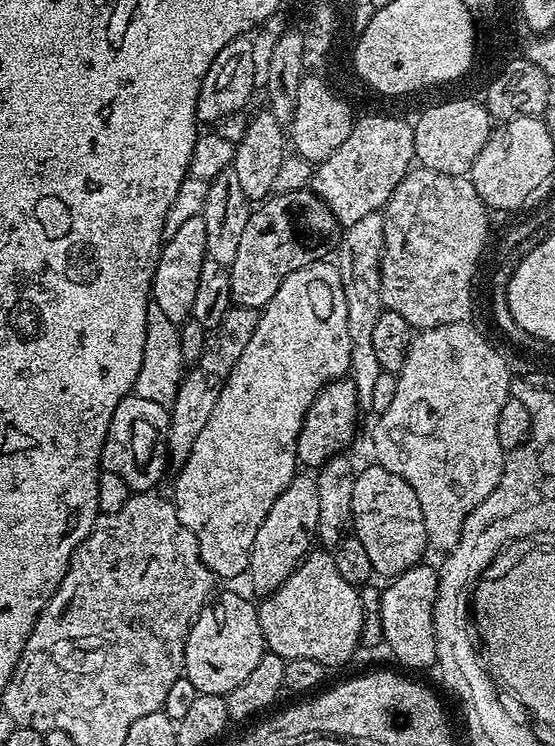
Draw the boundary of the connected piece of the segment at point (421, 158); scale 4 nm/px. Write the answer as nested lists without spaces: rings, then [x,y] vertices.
[[[479,99],[476,100],[448,100],[445,104],[436,104],[426,109],[414,120],[412,133],[415,159],[423,167],[451,176],[471,173],[472,163],[478,158],[482,146],[486,146],[488,135],[494,127],[494,120],[485,105]]]

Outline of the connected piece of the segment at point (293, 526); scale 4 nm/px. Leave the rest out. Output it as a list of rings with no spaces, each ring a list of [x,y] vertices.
[[[297,474],[288,483],[286,490],[278,494],[274,506],[270,506],[270,514],[266,514],[266,522],[258,526],[258,538],[254,538],[246,576],[252,579],[253,586],[260,594],[273,592],[282,586],[282,582],[286,582],[286,578],[290,578],[290,574],[294,574],[294,570],[313,547],[317,526],[318,482],[315,475]]]

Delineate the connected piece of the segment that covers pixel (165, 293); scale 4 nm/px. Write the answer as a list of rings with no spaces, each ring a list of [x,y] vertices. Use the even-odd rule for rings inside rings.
[[[203,215],[186,218],[186,222],[182,222],[181,228],[173,236],[167,237],[163,241],[160,256],[156,259],[150,300],[151,303],[158,306],[158,310],[162,310],[162,314],[166,314],[166,318],[170,318],[170,322],[174,322],[177,326],[191,317],[192,307],[194,306],[194,293],[198,291],[198,277],[202,275],[202,262],[206,259],[207,254],[206,222]]]

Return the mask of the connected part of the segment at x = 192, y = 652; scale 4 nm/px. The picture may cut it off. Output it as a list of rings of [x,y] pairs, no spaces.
[[[222,592],[200,611],[192,624],[186,638],[184,675],[194,682],[197,693],[227,697],[234,686],[239,686],[254,671],[254,666],[258,666],[266,645],[258,622],[257,605],[236,592]]]

